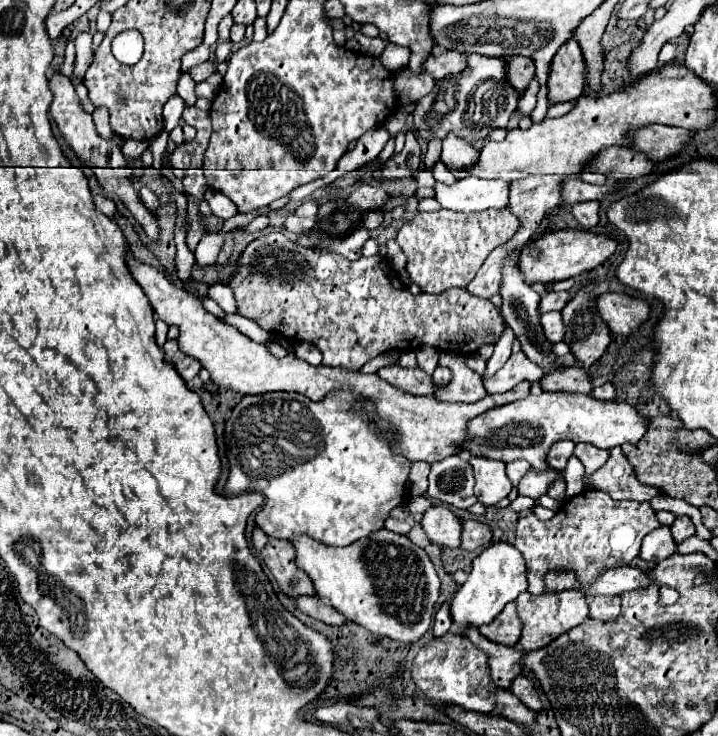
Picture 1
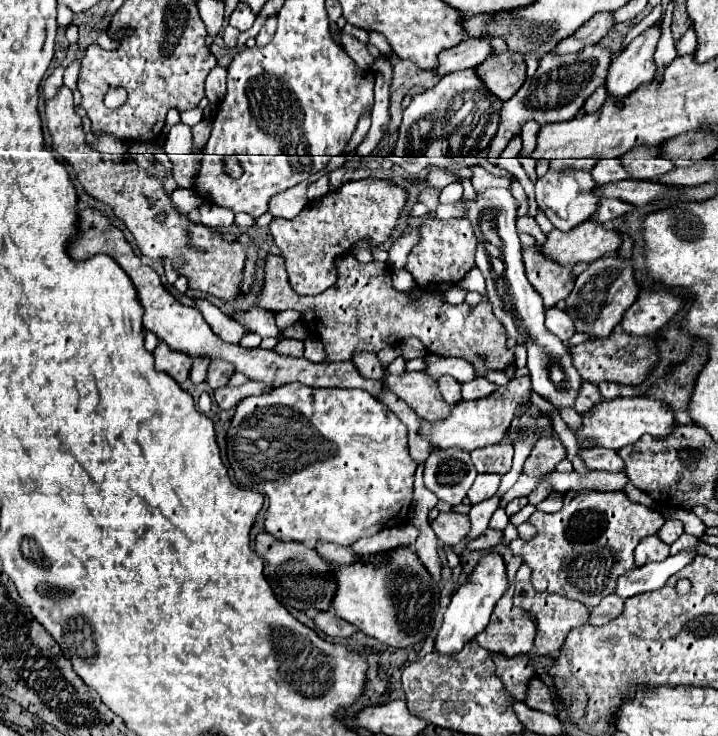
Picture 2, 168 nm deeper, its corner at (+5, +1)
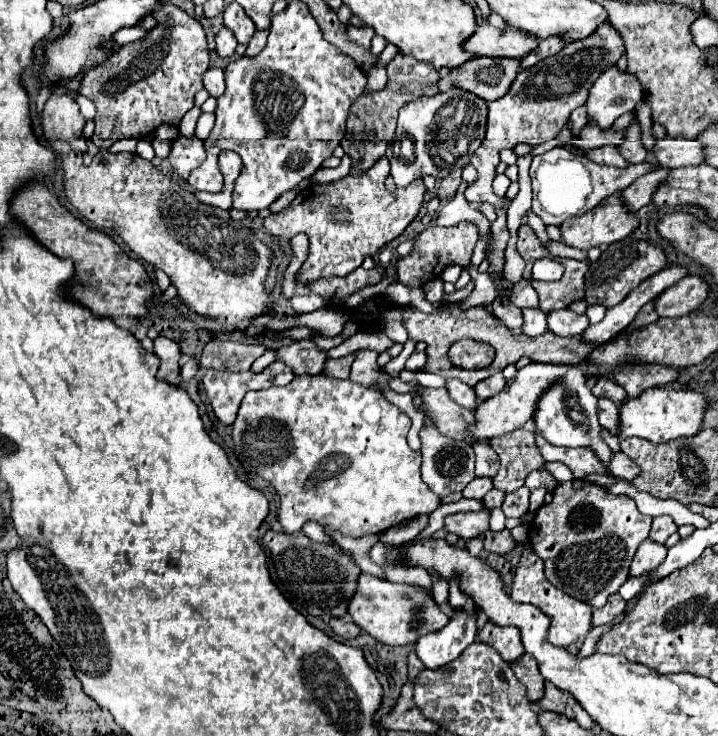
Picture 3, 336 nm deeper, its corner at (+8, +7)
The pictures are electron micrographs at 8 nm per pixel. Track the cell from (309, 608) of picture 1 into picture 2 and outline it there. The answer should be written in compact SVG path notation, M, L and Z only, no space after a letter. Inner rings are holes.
M325 612L325 614L317 614L315 616L315 624L327 634L327 636L331 636L331 638L347 638L347 636L351 636L353 632L355 632L355 628L349 624L349 622L345 622L343 618L337 618L335 614L331 614L331 612Z

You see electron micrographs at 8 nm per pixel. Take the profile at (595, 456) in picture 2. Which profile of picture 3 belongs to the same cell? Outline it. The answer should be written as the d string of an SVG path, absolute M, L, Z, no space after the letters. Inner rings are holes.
M612 452L612 458L610 458L610 472L618 478L624 478L624 480L632 480L636 474L638 474L638 466L624 454L624 452Z

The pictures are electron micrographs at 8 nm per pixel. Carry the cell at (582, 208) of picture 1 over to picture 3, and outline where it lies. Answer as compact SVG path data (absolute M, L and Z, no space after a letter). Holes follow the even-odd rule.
M660 168L656 172L650 172L642 178L638 178L634 184L630 184L630 188L622 190L620 192L620 198L624 202L624 206L630 210L630 212L638 212L642 206L650 204L650 198L654 194L654 188L666 178L668 174L668 168Z

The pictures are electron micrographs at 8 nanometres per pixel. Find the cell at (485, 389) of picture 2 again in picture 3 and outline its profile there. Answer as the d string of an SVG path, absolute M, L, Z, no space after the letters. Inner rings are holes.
M494 374L494 376L490 376L490 378L482 380L480 384L476 384L476 386L474 386L476 398L478 398L478 400L486 400L486 398L490 398L490 396L498 394L498 392L504 388L504 384L506 384L506 380L502 378L502 374Z

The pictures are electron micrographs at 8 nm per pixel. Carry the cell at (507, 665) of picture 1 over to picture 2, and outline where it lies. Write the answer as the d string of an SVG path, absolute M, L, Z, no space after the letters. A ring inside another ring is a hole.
M493 654L493 662L497 666L497 676L503 680L505 688L513 694L515 700L525 700L527 698L527 686L529 680L535 678L535 668L531 666L527 656L517 656L517 658L505 658L499 654Z

